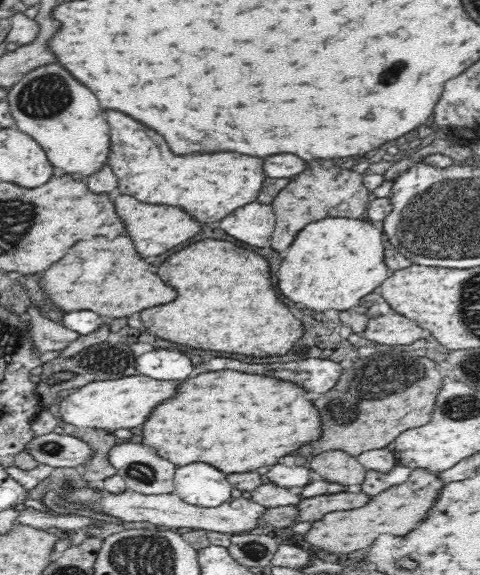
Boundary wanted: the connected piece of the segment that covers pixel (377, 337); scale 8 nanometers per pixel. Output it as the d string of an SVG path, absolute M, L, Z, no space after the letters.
M392 311L389 315L371 319L363 337L381 347L401 347L422 339L422 332L415 321Z

